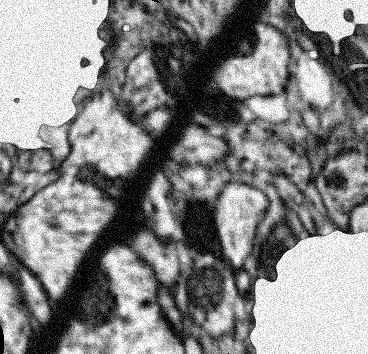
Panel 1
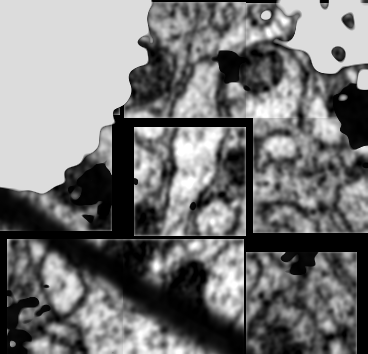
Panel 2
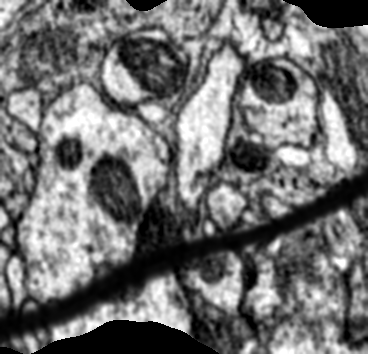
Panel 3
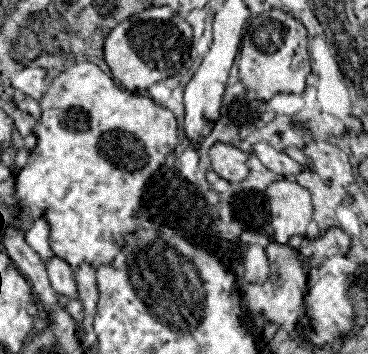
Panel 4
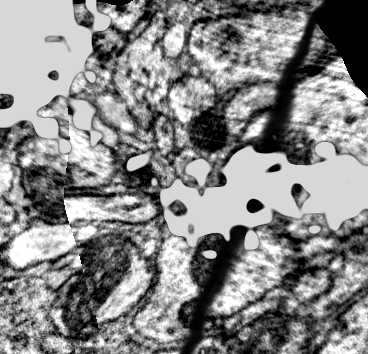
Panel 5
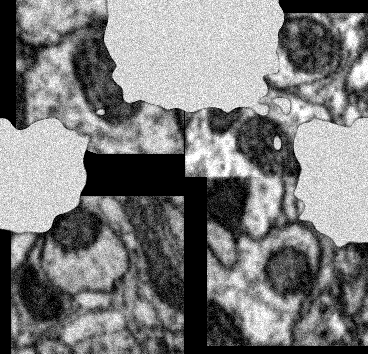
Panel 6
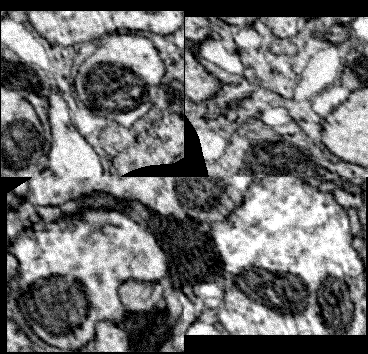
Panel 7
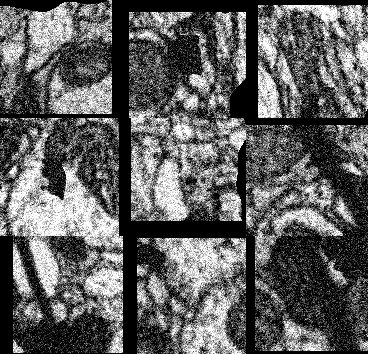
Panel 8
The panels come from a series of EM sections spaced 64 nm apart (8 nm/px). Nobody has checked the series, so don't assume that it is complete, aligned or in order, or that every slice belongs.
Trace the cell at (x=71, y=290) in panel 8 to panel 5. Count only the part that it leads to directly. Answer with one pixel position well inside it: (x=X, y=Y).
(x=165, y=140)

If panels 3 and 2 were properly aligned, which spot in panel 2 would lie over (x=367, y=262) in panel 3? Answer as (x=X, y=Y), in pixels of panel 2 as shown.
(x=350, y=320)

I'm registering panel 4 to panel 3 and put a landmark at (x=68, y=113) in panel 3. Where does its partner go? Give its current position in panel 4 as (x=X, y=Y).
(x=75, y=88)

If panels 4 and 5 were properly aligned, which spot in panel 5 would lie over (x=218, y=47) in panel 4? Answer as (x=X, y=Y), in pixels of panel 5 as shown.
(x=87, y=213)

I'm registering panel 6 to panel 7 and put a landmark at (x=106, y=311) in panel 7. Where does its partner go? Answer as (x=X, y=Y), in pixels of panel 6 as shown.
(x=251, y=241)

